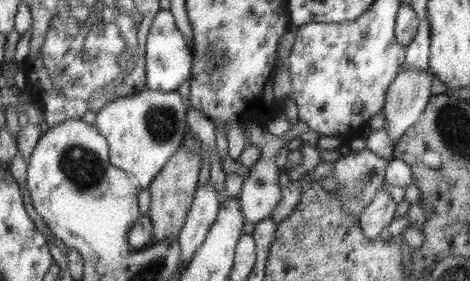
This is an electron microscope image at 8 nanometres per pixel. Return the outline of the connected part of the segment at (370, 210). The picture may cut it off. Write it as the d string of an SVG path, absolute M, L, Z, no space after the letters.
M382 188L374 196L374 199L359 214L361 226L369 238L383 237L387 227L396 216L397 203L391 197L391 193Z

